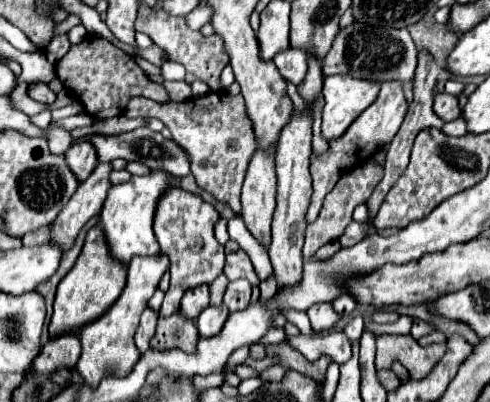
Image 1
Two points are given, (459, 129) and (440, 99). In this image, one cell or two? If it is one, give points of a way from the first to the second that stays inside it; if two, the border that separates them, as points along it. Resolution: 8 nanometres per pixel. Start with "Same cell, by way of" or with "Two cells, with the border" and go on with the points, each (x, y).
Two cells, with the border (444, 123), (452, 122), (453, 120), (457, 120), (457, 118), (461, 117)

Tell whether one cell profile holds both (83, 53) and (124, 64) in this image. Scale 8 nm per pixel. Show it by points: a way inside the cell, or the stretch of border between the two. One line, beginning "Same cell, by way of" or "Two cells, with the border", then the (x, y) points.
Same cell, by way of (105, 48)

